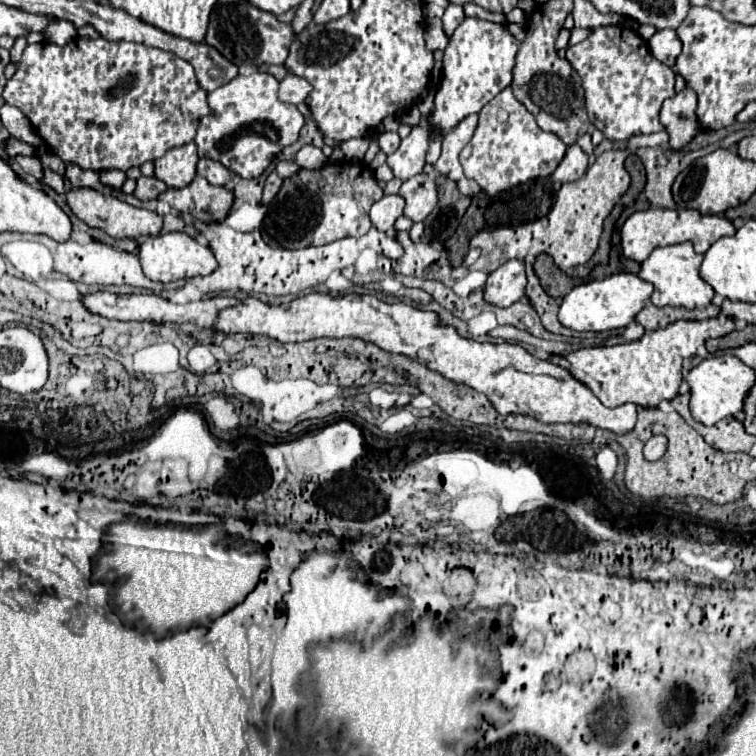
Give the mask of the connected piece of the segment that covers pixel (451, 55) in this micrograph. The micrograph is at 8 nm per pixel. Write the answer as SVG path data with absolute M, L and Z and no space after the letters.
M467 17L455 29L443 55L443 79L435 95L433 113L429 117L429 123L439 125L439 129L431 131L441 135L445 131L451 131L465 115L479 113L485 103L489 103L499 91L509 87L517 51L519 41L501 25Z

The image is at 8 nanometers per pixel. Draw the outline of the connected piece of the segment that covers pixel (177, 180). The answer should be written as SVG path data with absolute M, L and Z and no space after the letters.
M195 143L175 147L155 161L155 177L161 179L167 187L181 189L193 181L197 173L197 159Z

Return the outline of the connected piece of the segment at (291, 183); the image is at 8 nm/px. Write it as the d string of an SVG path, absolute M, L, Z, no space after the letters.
M327 163L321 169L299 169L283 181L283 187L269 203L269 211L261 225L263 239L283 249L303 249L311 245L327 245L343 237L361 237L371 229L369 209L383 197L373 171L365 165Z

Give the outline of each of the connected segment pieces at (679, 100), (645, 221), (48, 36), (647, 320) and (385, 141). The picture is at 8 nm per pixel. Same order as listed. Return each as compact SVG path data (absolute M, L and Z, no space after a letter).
M691 87L683 89L681 93L663 103L661 123L669 133L669 147L673 151L685 147L701 131L695 109L697 109L697 95Z
M647 209L633 213L621 229L623 255L633 261L645 261L655 247L675 245L691 241L697 253L705 253L717 239L735 235L735 227L729 219L719 215L701 215L697 209Z
M53 17L45 29L45 41L55 43L55 45L67 45L73 37L77 35L77 29L71 21L67 19L57 19Z
M647 305L647 307L635 317L635 321L637 321L639 325L643 325L645 331L655 331L655 329L659 329L659 325L661 325L661 309L655 307L655 305Z
M383 131L383 133L377 137L377 143L379 143L381 151L385 151L385 153L389 155L389 153L393 153L393 151L399 147L399 143L401 143L401 137L399 137L397 133Z

